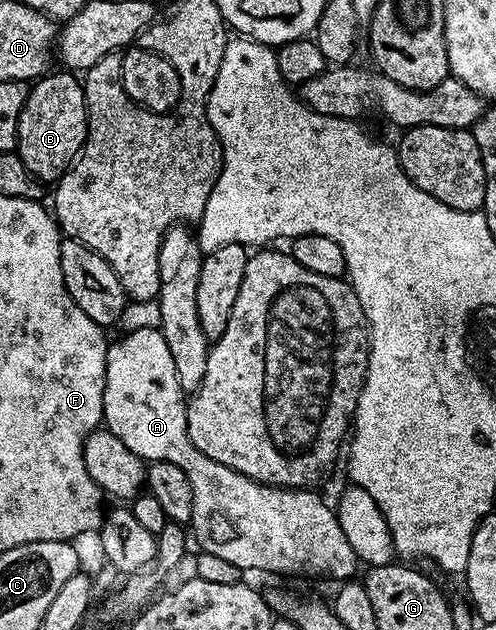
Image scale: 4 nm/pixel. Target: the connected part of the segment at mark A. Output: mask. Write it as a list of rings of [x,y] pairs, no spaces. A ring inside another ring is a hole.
[[[145,326],[110,345],[103,392],[104,429],[119,436],[119,440],[123,440],[123,444],[146,463],[170,462],[187,472],[193,493],[191,534],[201,550],[215,552],[215,556],[235,564],[242,572],[270,570],[273,574],[330,574],[340,580],[349,580],[356,575],[353,573],[357,570],[357,558],[362,558],[366,567],[387,566],[394,561],[393,533],[371,492],[352,484],[346,485],[336,518],[332,508],[319,495],[313,494],[317,492],[312,489],[264,486],[262,482],[251,480],[203,456],[203,452],[191,444],[186,409],[187,395],[181,389],[179,376],[175,376],[175,360],[171,360],[171,348],[167,348],[167,340],[163,340],[160,329]]]

